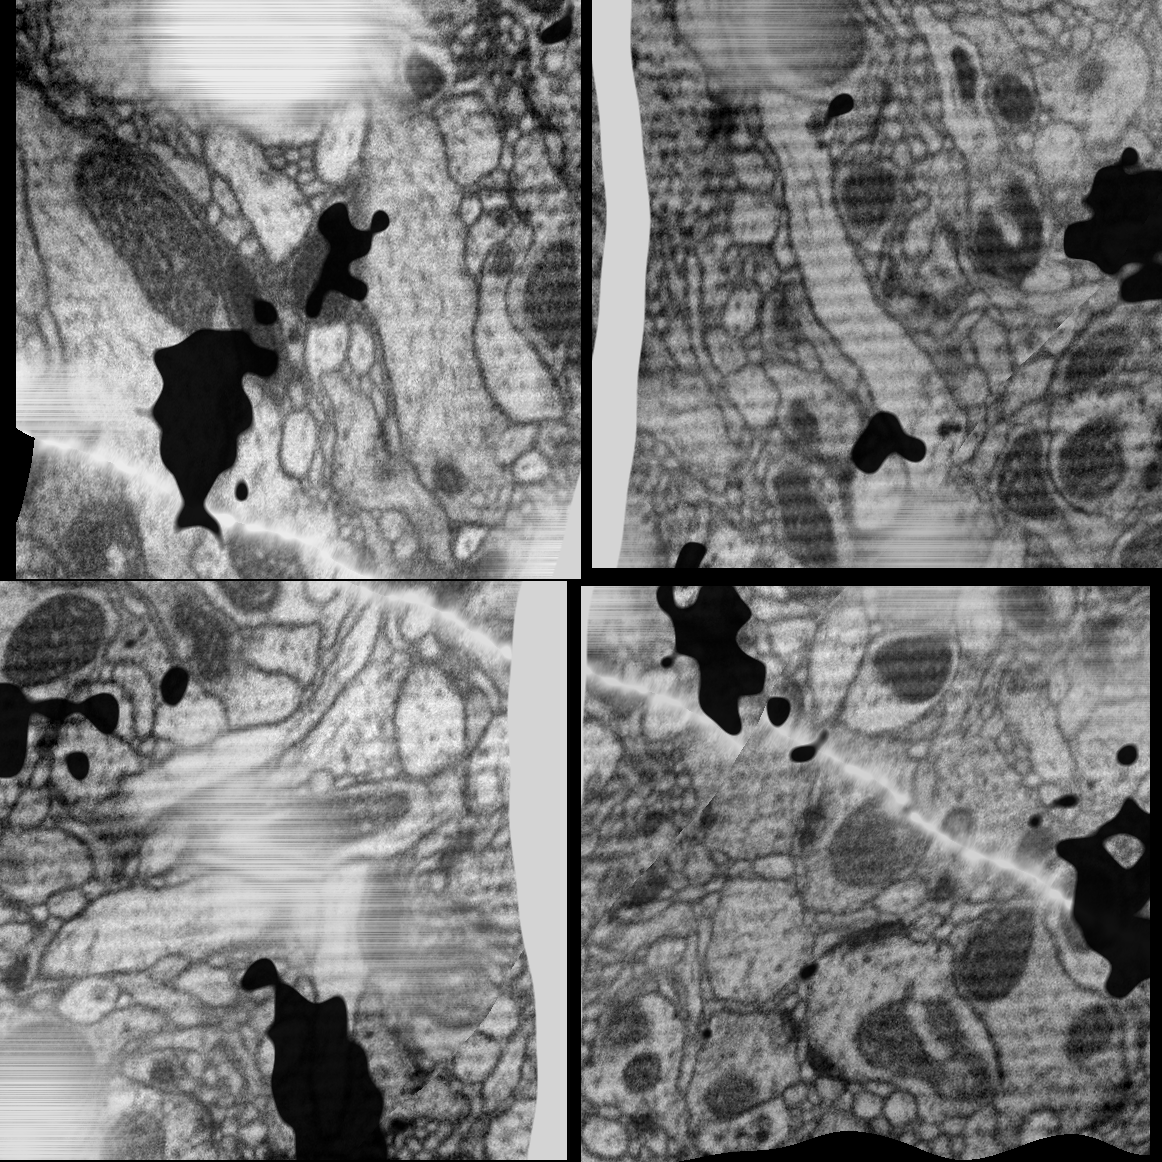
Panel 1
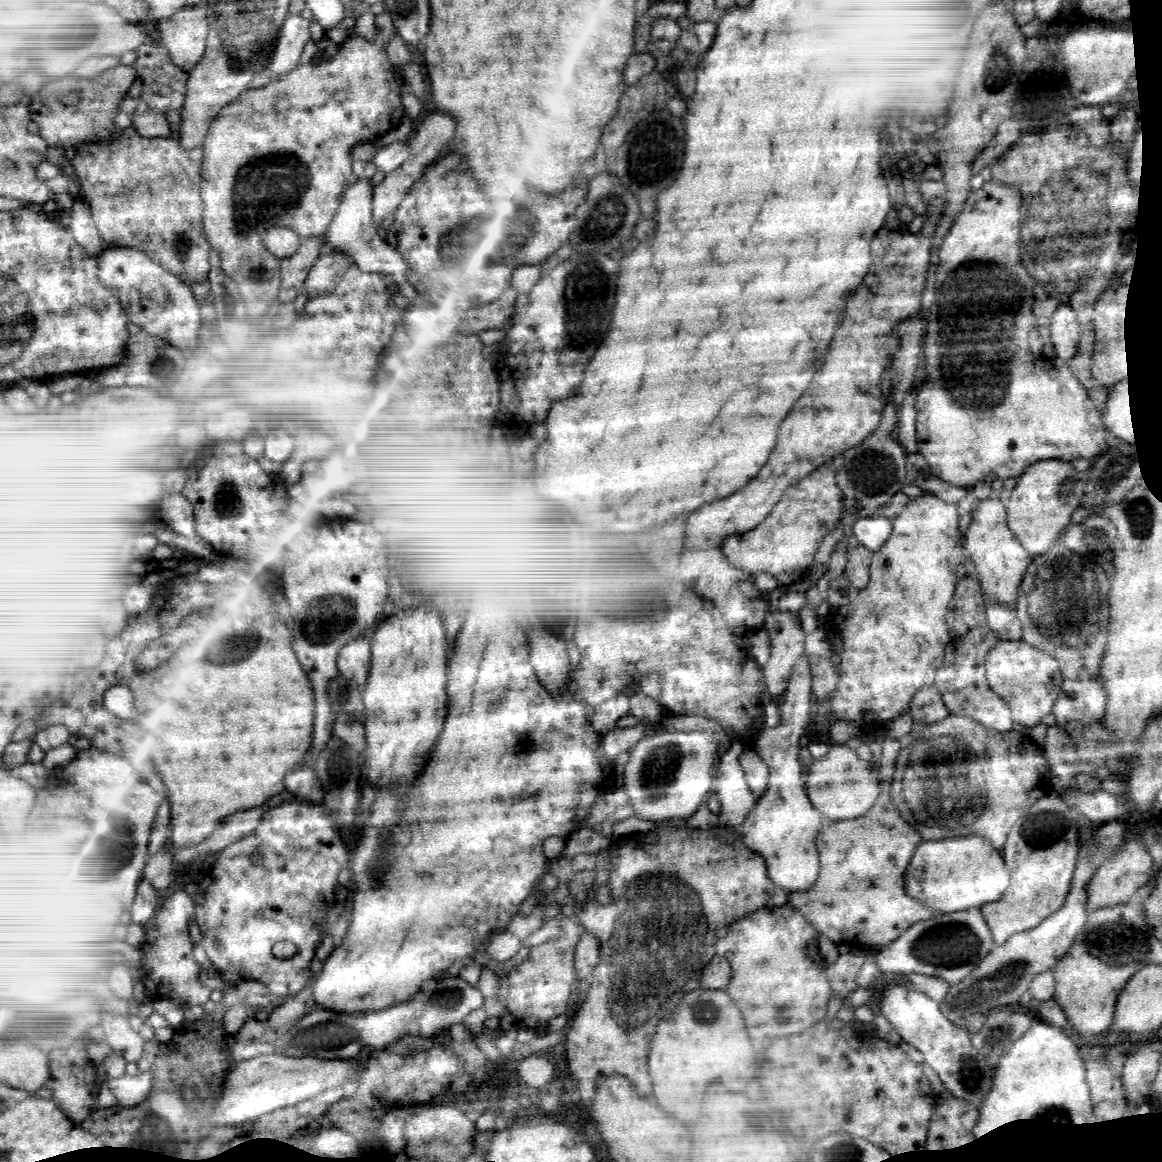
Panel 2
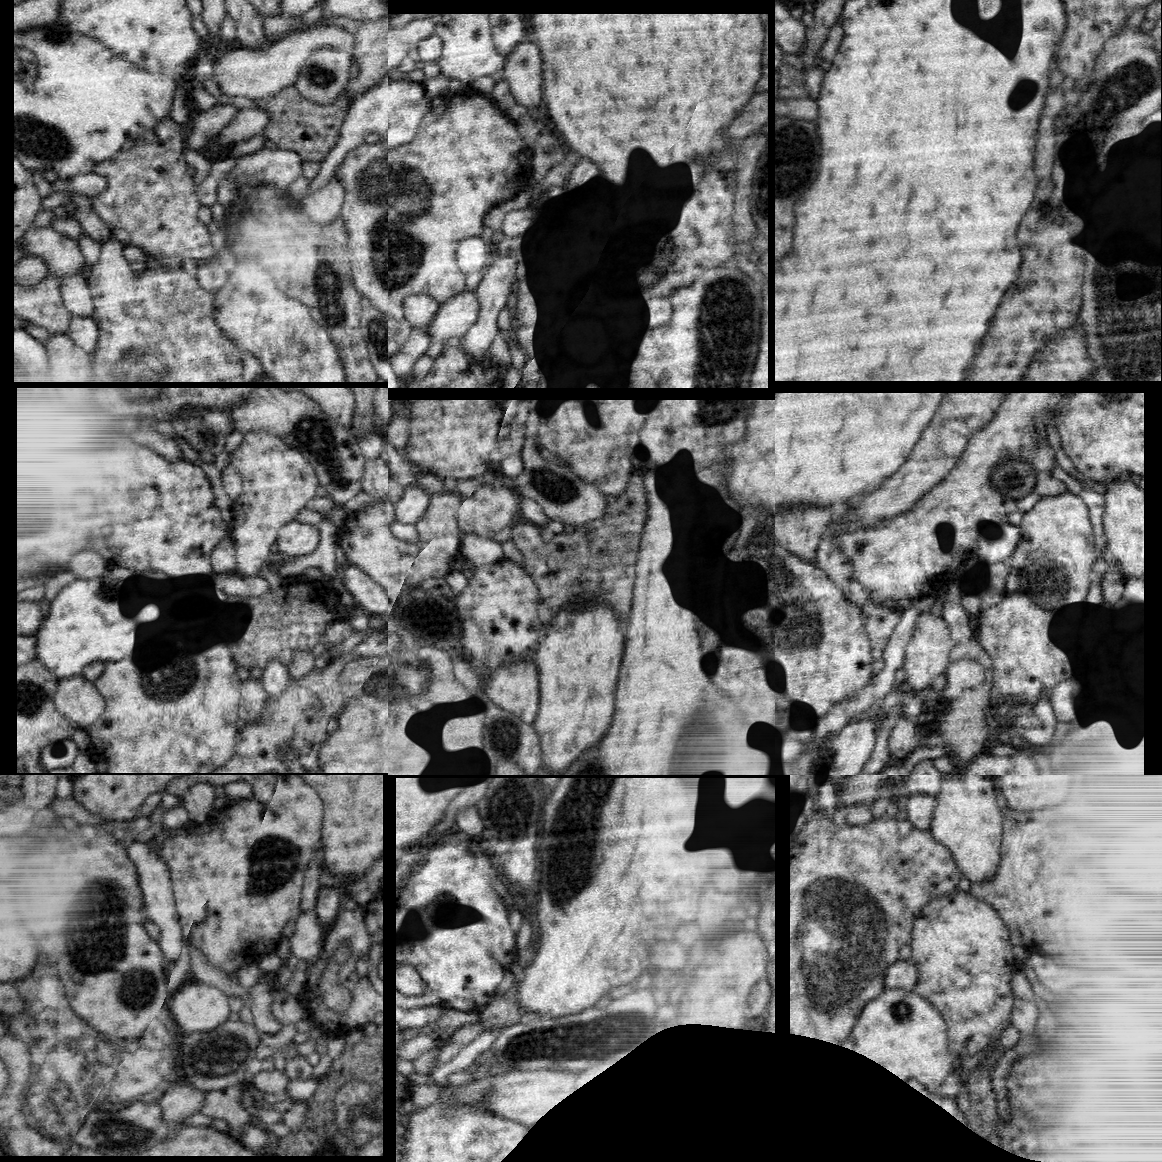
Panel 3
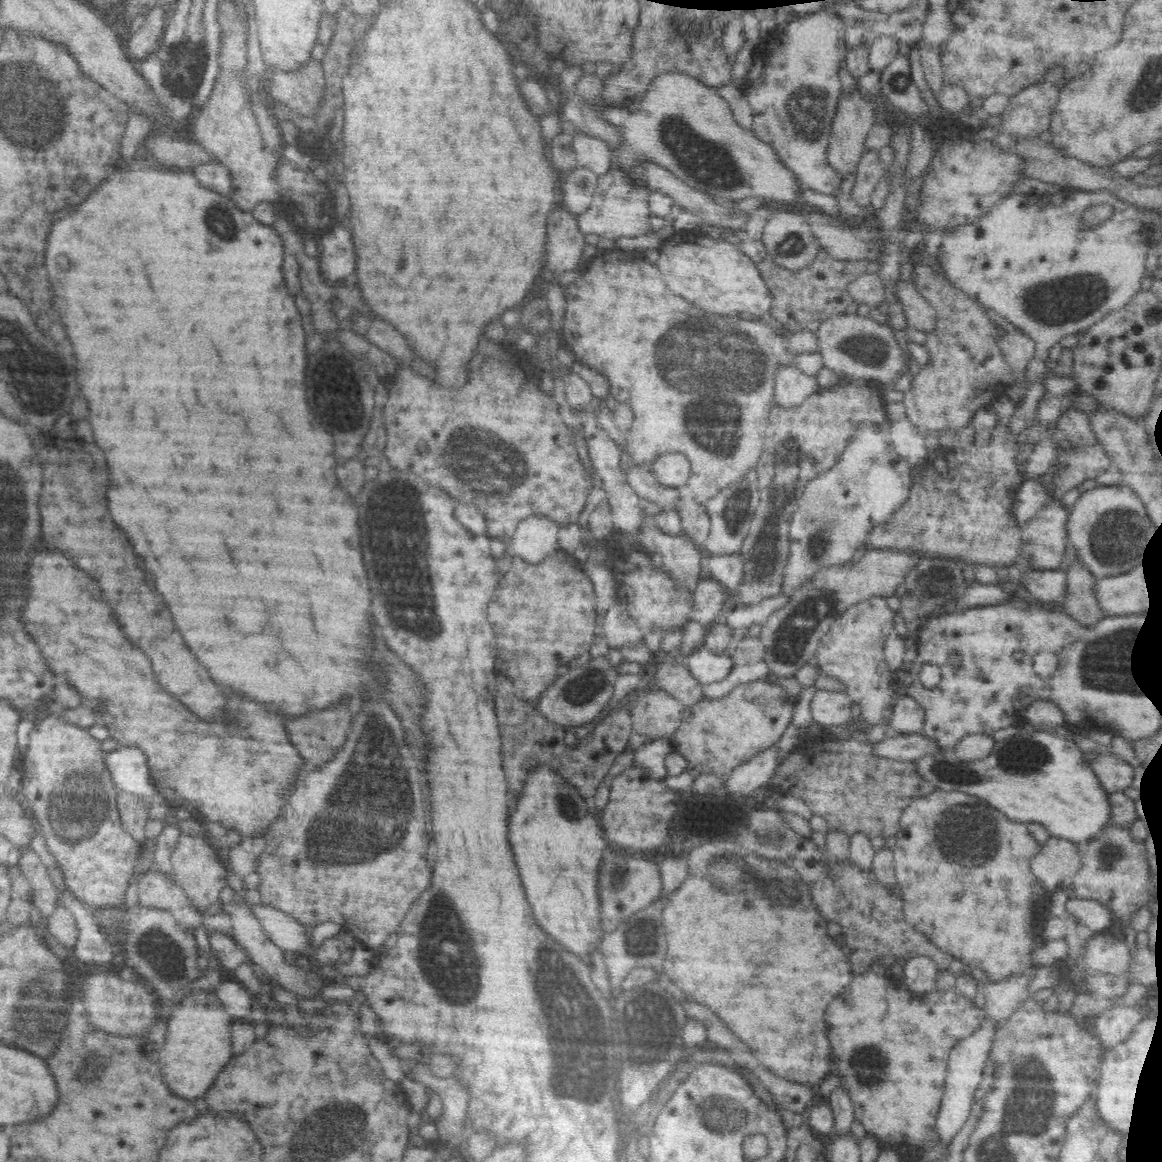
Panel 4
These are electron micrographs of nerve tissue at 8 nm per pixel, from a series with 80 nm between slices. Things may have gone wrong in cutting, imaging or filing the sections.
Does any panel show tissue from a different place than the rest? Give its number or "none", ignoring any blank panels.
1

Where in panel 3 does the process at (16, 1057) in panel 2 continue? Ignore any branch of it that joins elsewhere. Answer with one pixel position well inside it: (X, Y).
(180, 1102)

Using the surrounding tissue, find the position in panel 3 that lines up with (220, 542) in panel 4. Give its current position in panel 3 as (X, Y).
(908, 310)

